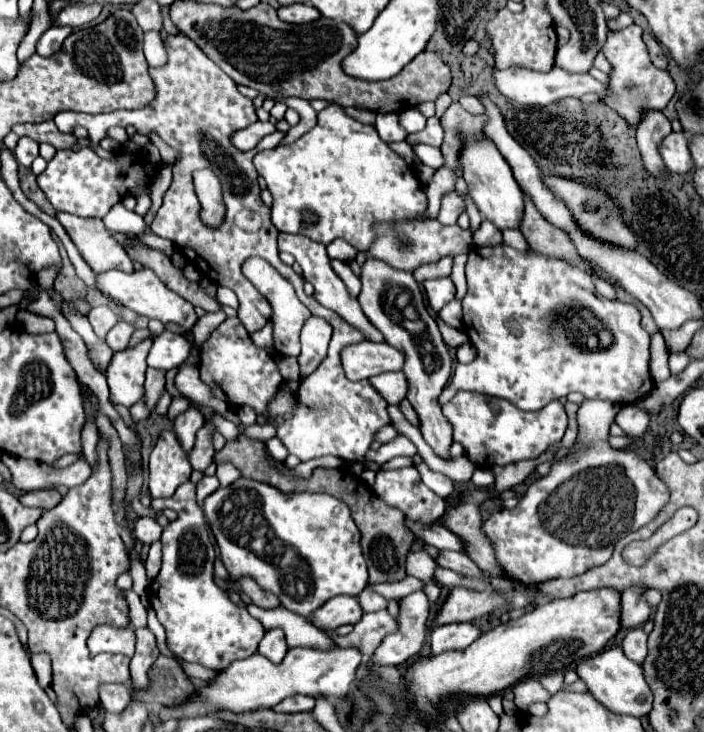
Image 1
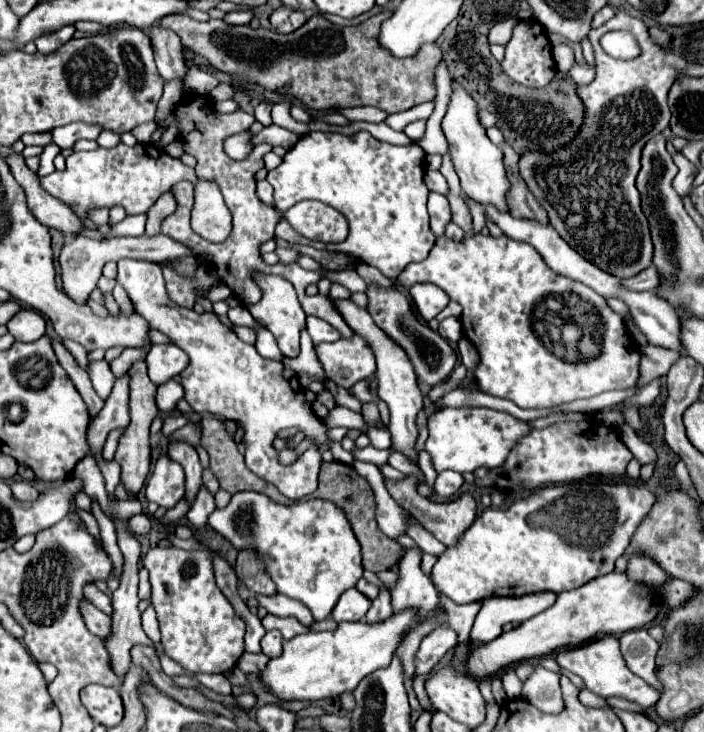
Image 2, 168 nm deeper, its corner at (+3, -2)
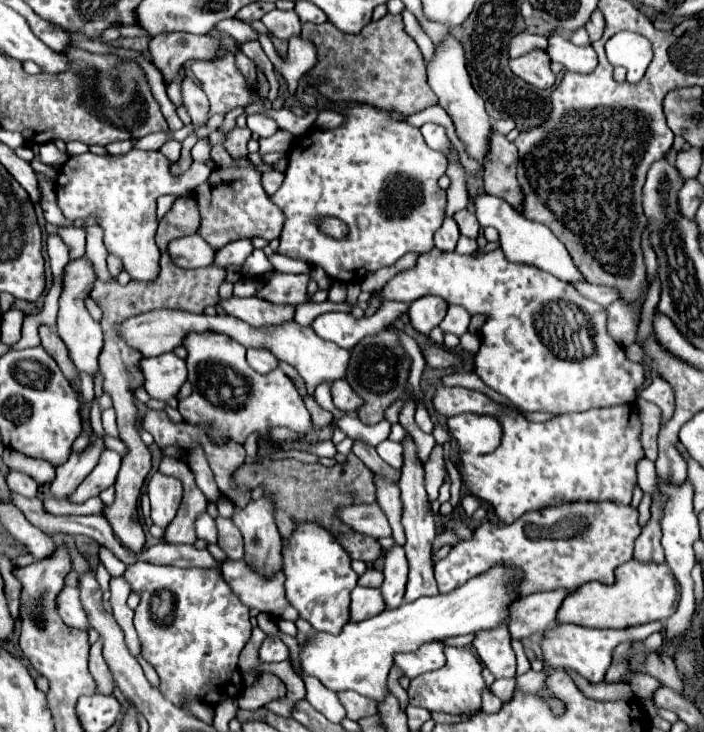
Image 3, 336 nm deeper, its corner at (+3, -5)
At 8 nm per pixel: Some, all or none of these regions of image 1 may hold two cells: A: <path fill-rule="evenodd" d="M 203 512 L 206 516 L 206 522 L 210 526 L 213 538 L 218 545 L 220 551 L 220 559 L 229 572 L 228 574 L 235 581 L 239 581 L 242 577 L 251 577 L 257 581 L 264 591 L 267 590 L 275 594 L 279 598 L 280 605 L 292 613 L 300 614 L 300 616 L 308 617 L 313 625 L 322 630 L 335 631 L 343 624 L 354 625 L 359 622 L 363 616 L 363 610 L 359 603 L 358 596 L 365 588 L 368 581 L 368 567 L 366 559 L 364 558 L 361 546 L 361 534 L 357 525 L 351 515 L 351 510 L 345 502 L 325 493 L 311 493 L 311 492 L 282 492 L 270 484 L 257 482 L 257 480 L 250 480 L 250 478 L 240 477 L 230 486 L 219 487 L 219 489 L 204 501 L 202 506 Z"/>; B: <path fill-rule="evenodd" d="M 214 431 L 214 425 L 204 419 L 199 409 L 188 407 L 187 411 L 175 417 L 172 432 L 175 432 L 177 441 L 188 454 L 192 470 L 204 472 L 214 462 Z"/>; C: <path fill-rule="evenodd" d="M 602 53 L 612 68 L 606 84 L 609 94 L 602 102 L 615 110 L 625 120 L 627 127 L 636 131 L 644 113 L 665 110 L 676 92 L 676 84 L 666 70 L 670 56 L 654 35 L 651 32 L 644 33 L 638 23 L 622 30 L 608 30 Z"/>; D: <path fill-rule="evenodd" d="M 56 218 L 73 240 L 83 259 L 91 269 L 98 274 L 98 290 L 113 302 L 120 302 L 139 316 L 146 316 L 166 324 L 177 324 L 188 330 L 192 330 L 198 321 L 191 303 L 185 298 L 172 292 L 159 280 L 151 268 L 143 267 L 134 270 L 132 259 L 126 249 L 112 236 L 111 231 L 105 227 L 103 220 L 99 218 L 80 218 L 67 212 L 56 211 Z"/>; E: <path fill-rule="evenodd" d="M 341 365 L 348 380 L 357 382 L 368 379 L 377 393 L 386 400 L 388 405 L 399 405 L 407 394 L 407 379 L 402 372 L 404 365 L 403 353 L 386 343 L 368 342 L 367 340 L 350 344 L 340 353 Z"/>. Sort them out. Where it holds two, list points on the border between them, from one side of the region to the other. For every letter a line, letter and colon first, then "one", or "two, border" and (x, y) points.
A: two, border (357, 597), (347, 593), (335, 595), (323, 603), (309, 618)
B: two, border (205, 420), (204, 424), (196, 432), (194, 445), (189, 455)
C: two, border (643, 32), (641, 36), (646, 45), (650, 61), (656, 67), (665, 69)
D: two, border (133, 271), (128, 272), (111, 268), (98, 274)
E: two, border (401, 371), (384, 371), (367, 378)

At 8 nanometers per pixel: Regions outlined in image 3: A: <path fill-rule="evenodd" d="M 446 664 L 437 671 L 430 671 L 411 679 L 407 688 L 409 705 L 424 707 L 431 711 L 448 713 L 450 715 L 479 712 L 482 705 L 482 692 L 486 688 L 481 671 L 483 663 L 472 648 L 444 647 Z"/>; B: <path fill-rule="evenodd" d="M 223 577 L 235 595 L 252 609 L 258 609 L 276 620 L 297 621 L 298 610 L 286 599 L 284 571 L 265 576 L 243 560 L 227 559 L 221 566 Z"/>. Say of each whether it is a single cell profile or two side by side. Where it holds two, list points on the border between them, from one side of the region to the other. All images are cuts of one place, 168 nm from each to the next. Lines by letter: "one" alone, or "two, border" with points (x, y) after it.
A: one
B: one

